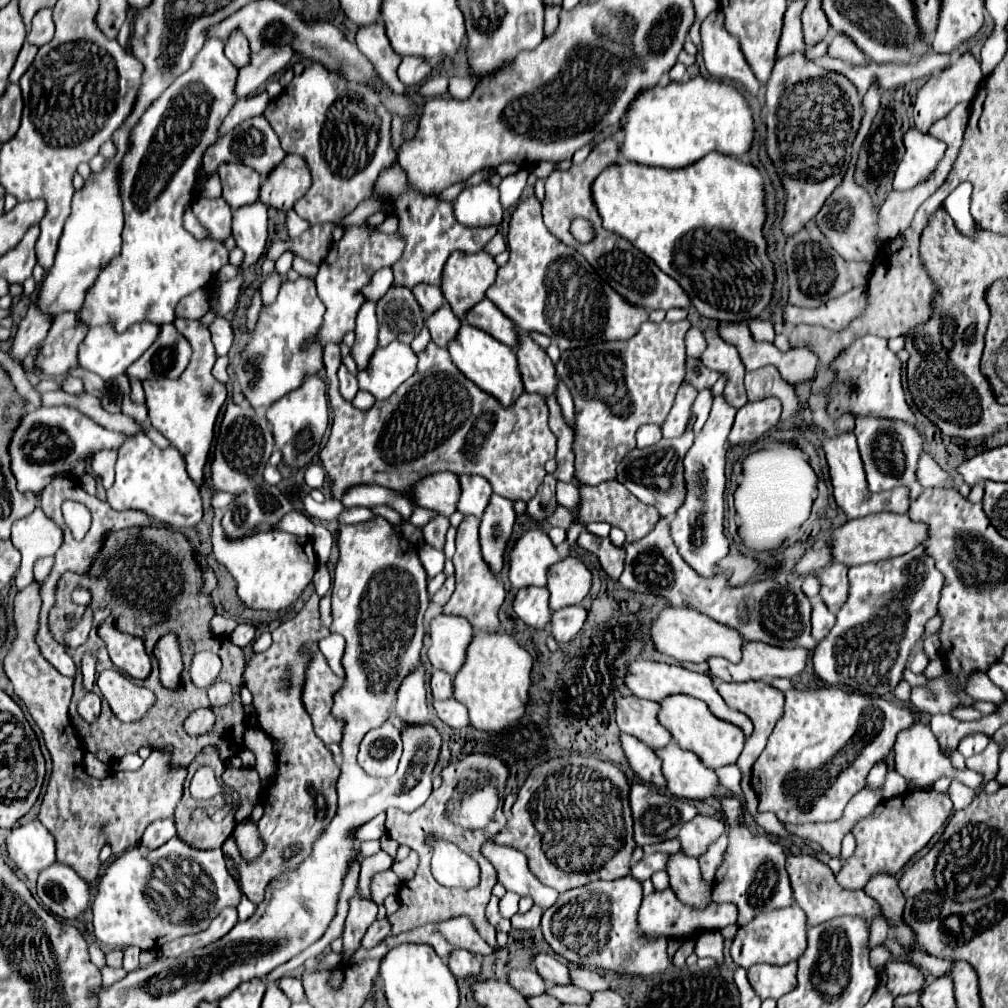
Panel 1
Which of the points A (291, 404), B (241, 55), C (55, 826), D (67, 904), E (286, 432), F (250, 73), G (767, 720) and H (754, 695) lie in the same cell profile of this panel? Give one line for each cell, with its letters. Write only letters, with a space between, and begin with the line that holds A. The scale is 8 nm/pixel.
A E
B
C
D
F
G H

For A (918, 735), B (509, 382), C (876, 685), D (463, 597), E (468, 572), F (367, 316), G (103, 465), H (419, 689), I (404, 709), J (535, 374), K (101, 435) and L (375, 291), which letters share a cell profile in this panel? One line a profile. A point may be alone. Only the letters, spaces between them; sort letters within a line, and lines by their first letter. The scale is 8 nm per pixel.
A
B
C
D E
F
G
H I
J
K
L

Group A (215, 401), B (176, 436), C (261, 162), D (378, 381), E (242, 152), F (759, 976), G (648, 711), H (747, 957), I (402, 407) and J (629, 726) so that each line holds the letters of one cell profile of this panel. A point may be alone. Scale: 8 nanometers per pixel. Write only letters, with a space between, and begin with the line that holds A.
A B
C E
D
F
G J
H
I

